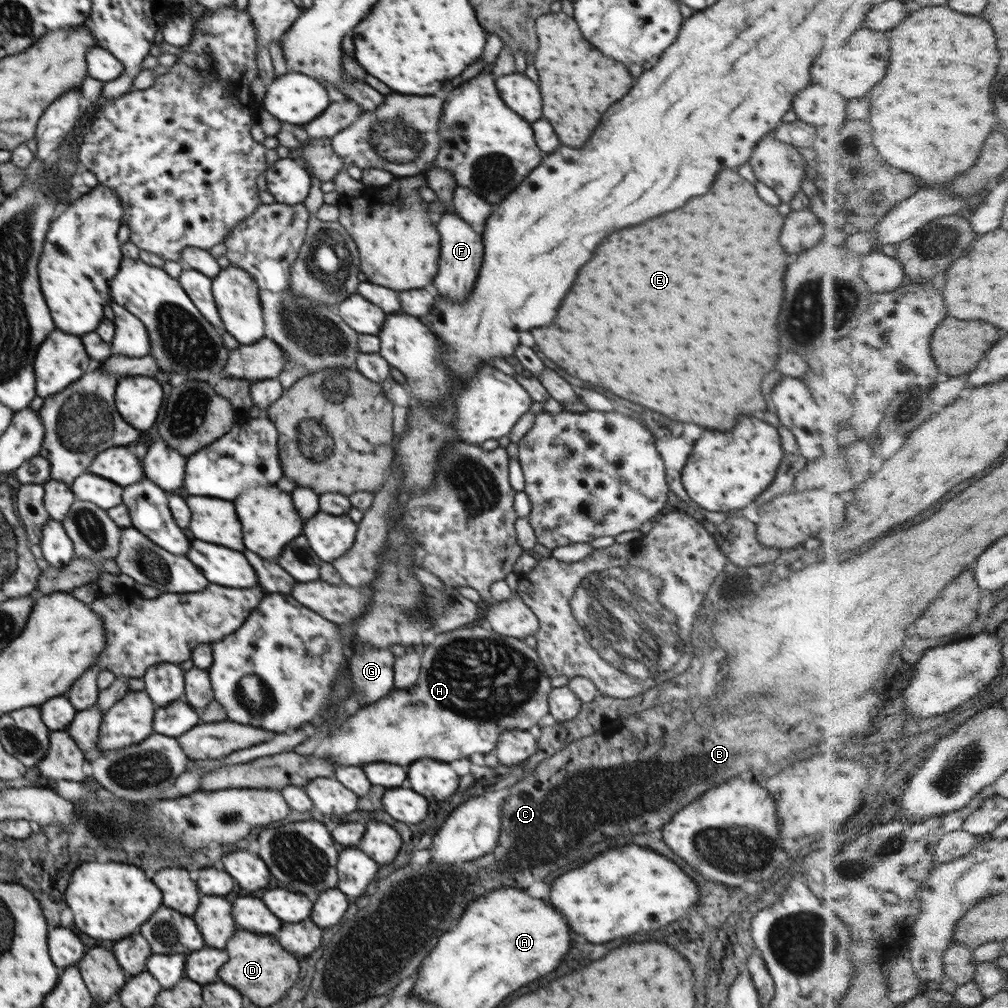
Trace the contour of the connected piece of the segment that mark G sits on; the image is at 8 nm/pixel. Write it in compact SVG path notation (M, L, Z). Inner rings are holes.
M360 645L349 660L349 672L351 672L351 684L353 684L353 692L356 692L352 699L358 702L360 707L370 705L372 702L382 699L393 691L394 677L393 666L395 656L390 649L379 649L372 645Z

